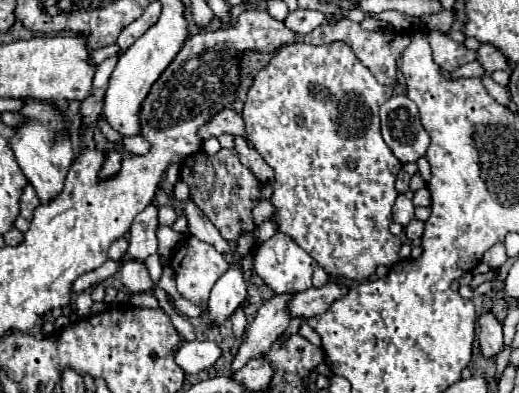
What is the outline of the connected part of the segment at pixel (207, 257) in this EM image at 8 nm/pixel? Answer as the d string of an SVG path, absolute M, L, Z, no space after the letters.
M189 236L171 258L171 268L177 276L179 294L207 310L209 292L215 282L227 271L229 264L211 244Z

